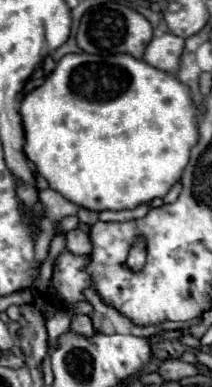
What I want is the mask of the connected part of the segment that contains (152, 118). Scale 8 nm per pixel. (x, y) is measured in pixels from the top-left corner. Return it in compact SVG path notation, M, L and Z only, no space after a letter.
M78 53L78 55L66 55L56 63L56 69L46 77L46 81L36 87L32 93L28 93L20 105L20 115L24 123L24 133L26 133L26 145L24 153L26 157L36 165L38 175L42 175L50 189L58 191L64 199L72 201L78 207L90 209L90 211L122 211L122 209L134 209L142 203L150 203L156 197L164 197L170 187L180 179L184 167L188 165L190 149L192 143L196 143L196 115L190 99L190 91L186 85L182 85L176 77L166 75L162 71L156 71L154 67L148 67L144 61L132 59L132 55L88 55L88 53Z

